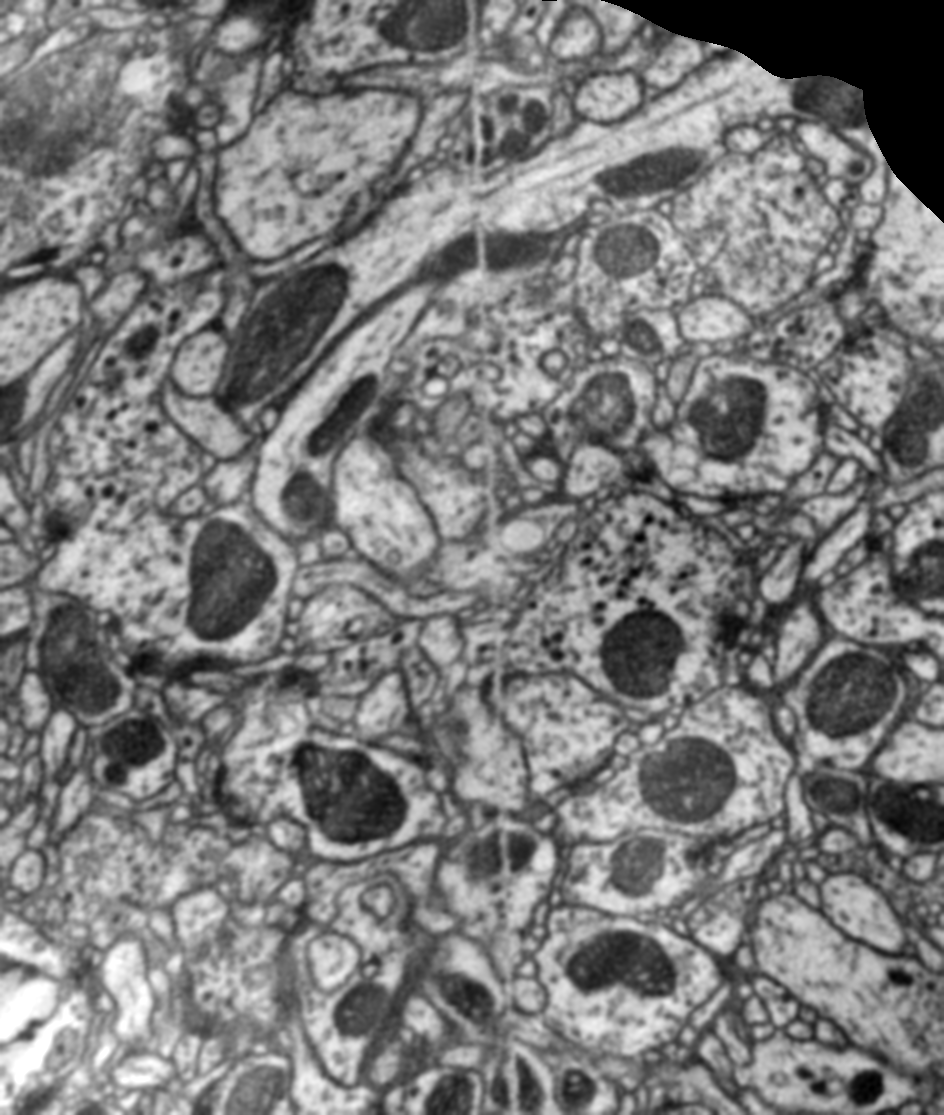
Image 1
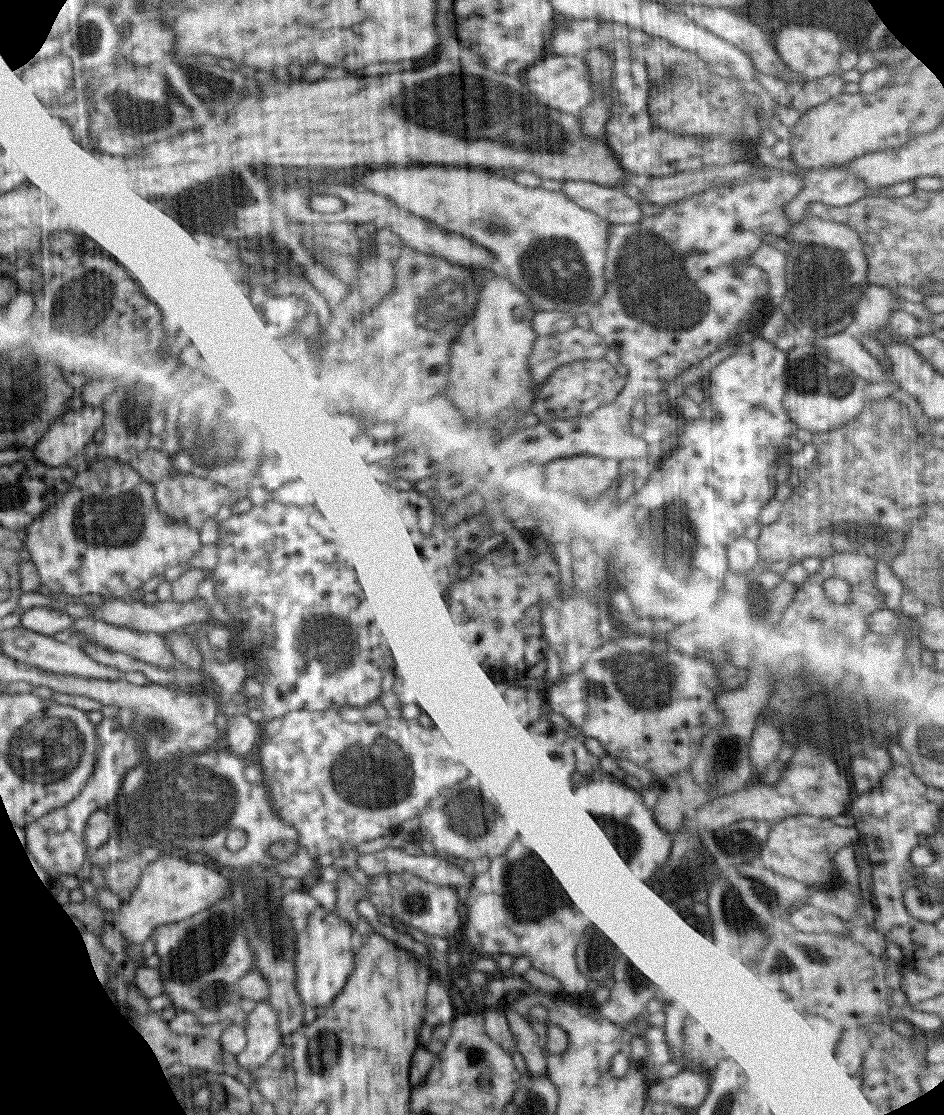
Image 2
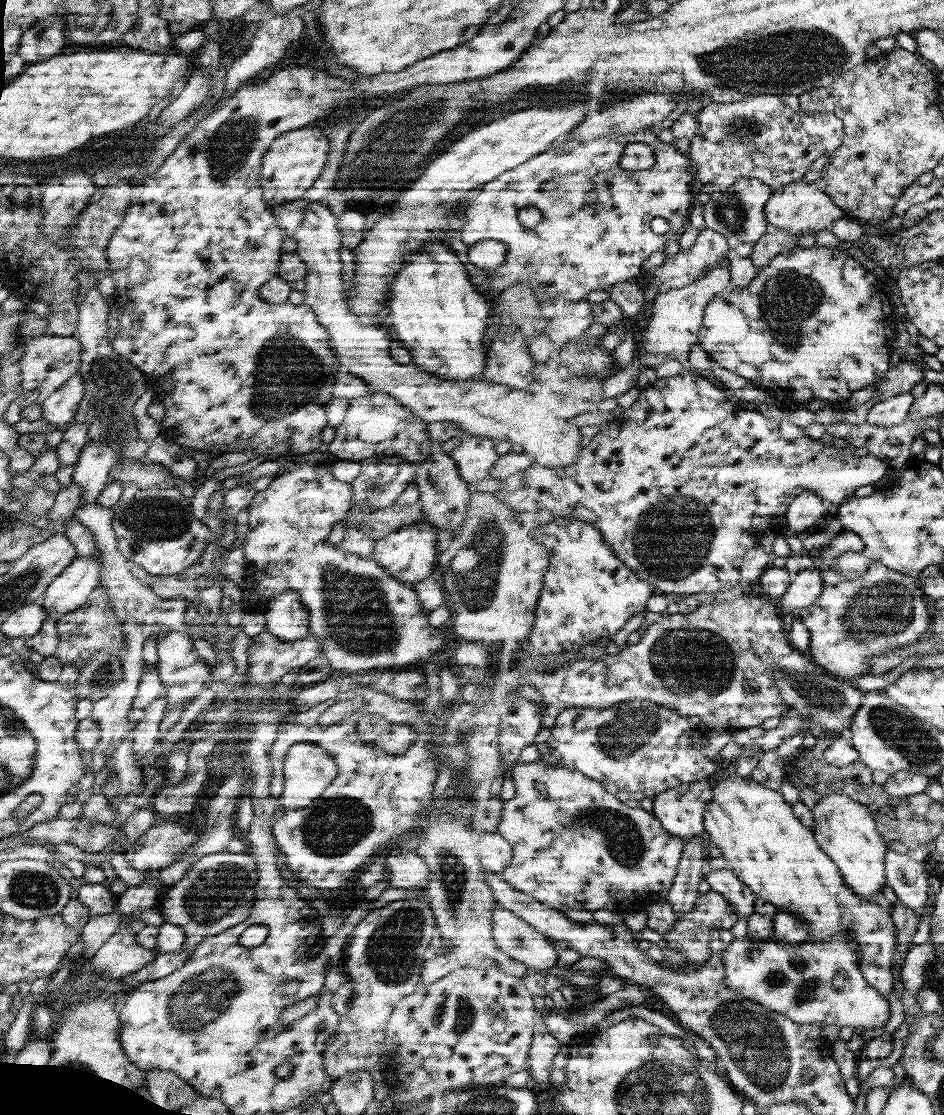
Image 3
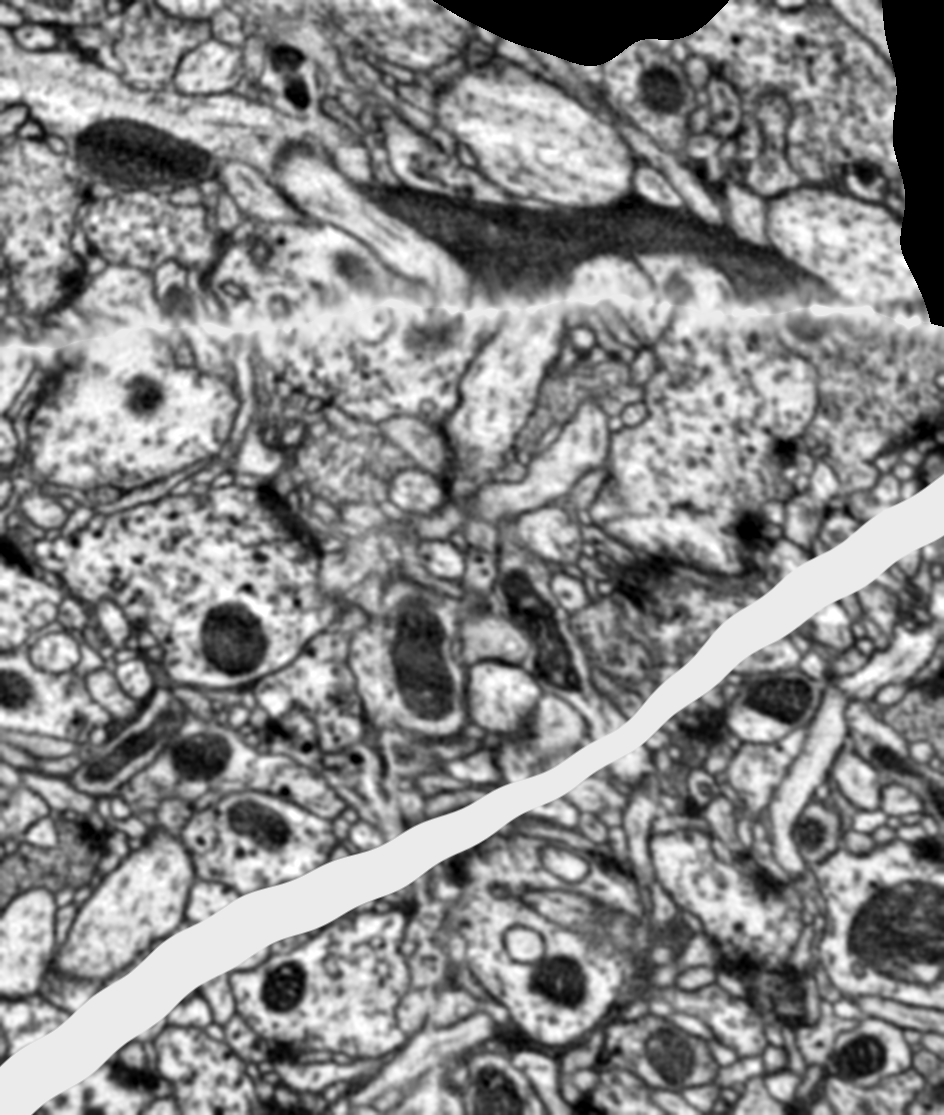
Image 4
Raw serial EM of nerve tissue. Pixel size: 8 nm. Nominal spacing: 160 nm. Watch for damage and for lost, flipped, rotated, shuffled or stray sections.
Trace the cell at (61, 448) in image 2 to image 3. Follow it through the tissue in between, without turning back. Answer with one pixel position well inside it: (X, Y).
(799, 206)

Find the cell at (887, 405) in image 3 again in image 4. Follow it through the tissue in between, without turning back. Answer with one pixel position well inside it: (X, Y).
(42, 511)

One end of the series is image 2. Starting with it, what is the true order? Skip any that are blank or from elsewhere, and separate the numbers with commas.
2, 1, 3, 4

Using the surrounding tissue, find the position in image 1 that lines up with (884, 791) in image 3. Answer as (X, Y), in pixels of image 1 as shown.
(899, 866)

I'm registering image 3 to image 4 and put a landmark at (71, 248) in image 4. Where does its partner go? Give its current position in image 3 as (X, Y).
(847, 154)

